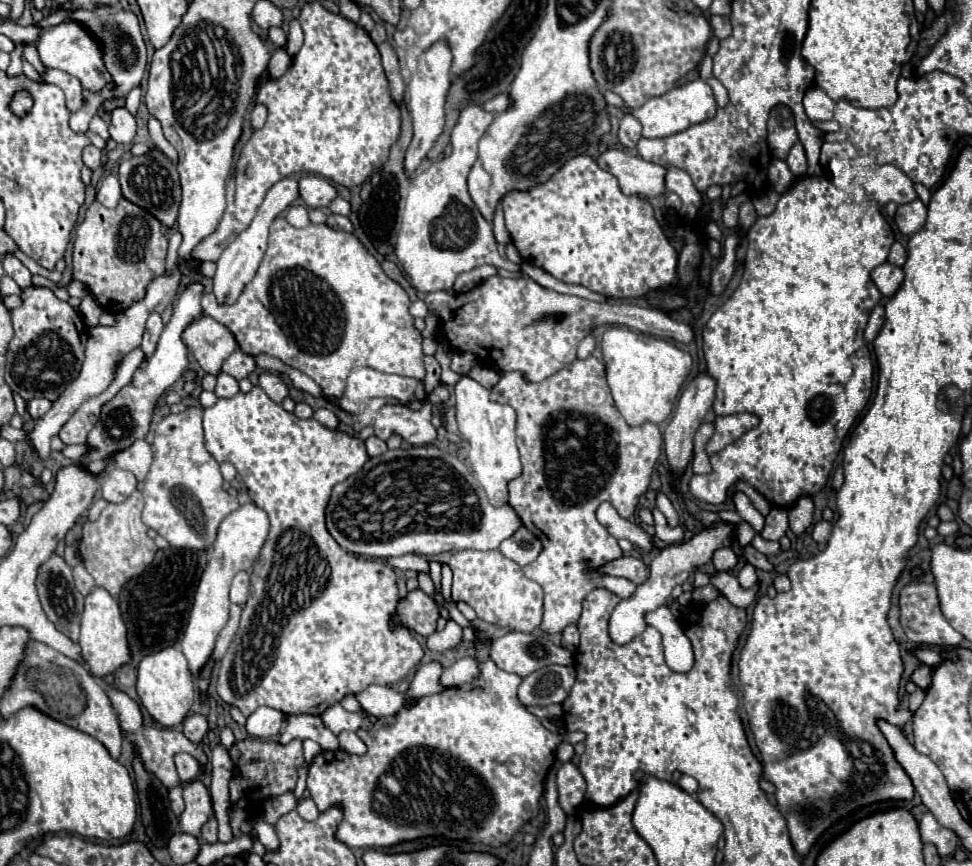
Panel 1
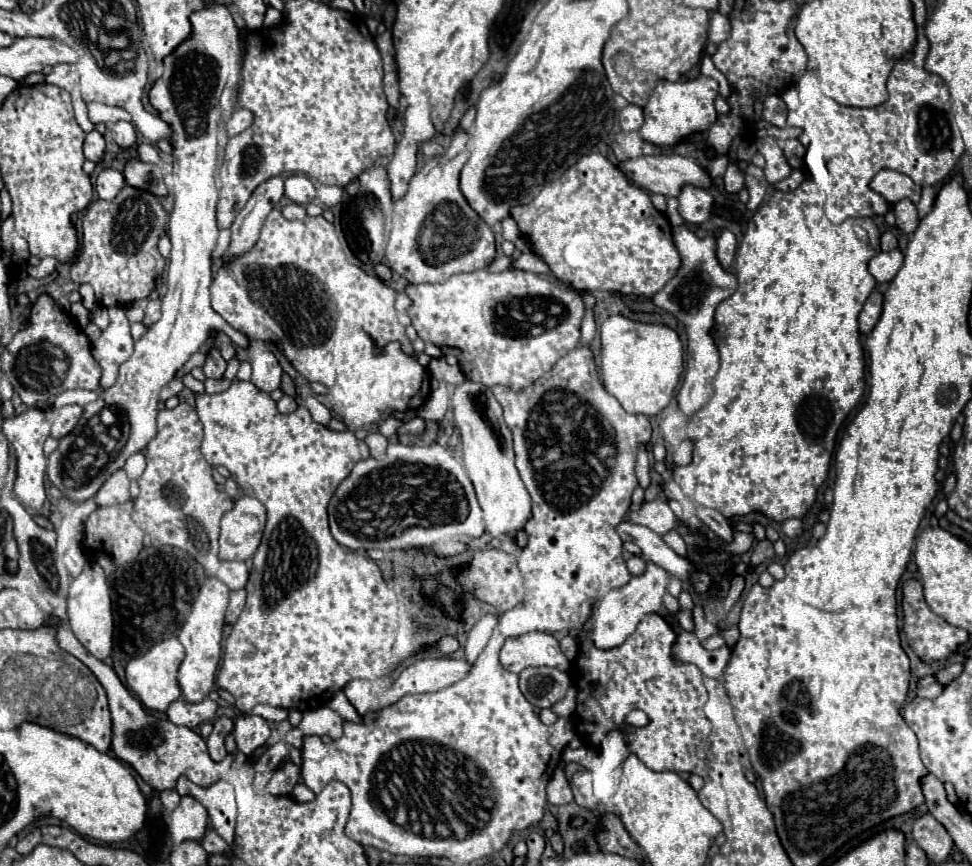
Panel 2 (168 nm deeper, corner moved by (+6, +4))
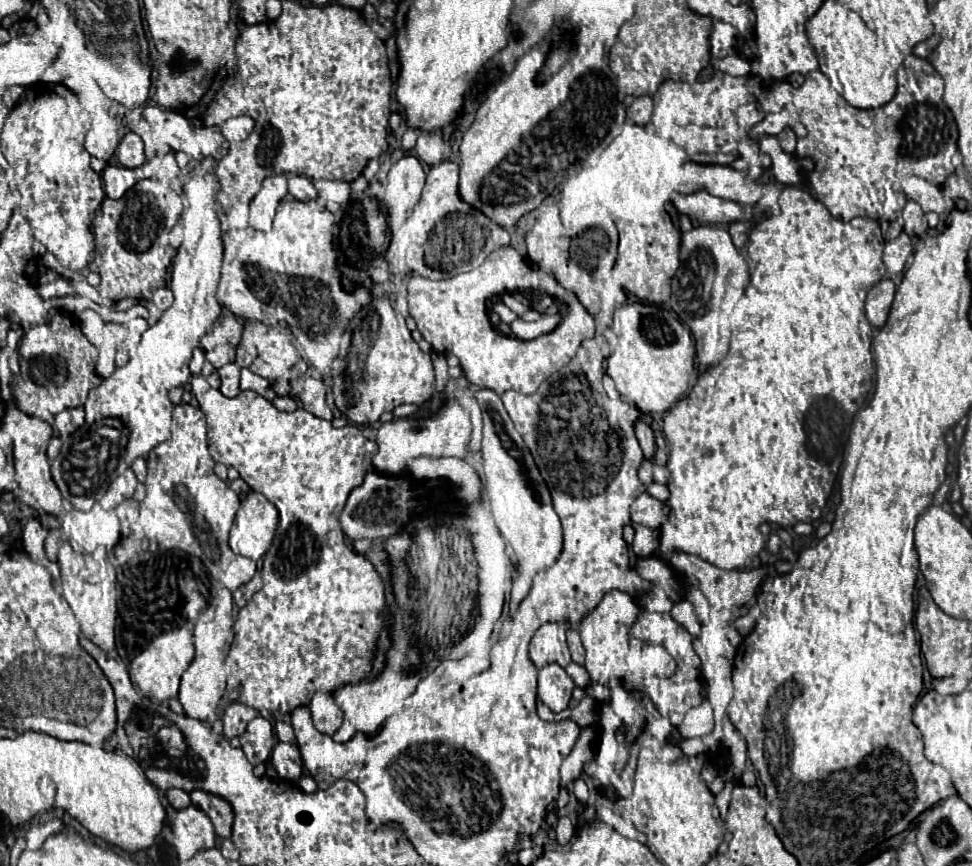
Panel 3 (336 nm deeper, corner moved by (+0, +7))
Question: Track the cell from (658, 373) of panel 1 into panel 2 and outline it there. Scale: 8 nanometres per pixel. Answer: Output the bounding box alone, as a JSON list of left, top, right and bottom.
[601,315,683,417]

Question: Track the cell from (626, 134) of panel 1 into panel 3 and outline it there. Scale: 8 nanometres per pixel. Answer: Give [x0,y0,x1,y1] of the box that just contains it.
[629,96,655,126]

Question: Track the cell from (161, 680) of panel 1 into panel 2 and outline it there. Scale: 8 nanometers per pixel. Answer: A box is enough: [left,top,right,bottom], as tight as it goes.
[125,637,185,711]

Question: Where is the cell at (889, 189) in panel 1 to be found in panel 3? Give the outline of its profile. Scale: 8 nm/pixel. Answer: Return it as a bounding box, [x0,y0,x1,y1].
[903,176,945,214]

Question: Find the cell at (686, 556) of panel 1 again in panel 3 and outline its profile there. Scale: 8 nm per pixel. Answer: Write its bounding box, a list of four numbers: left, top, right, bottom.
[579,590,639,688]

